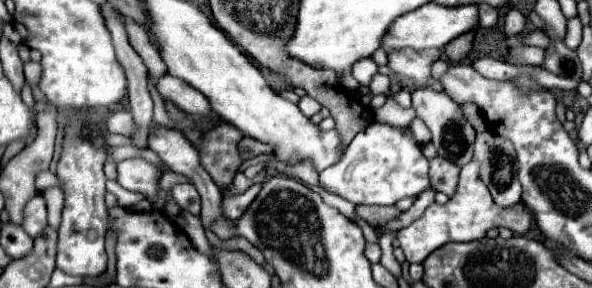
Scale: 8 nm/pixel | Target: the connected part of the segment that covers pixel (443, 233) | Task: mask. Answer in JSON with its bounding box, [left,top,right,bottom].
[397,161,533,263]

